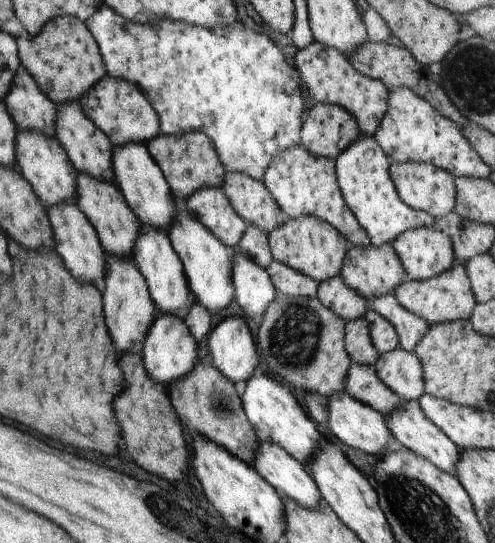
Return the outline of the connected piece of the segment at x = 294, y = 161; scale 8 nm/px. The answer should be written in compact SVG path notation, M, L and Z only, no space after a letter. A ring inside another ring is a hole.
M290 145L288 149L284 149L284 153L280 153L274 159L274 163L268 165L262 180L280 209L283 209L290 218L303 215L316 216L336 228L354 246L372 245L366 230L358 223L340 191L335 161L332 158L312 155L305 147Z

